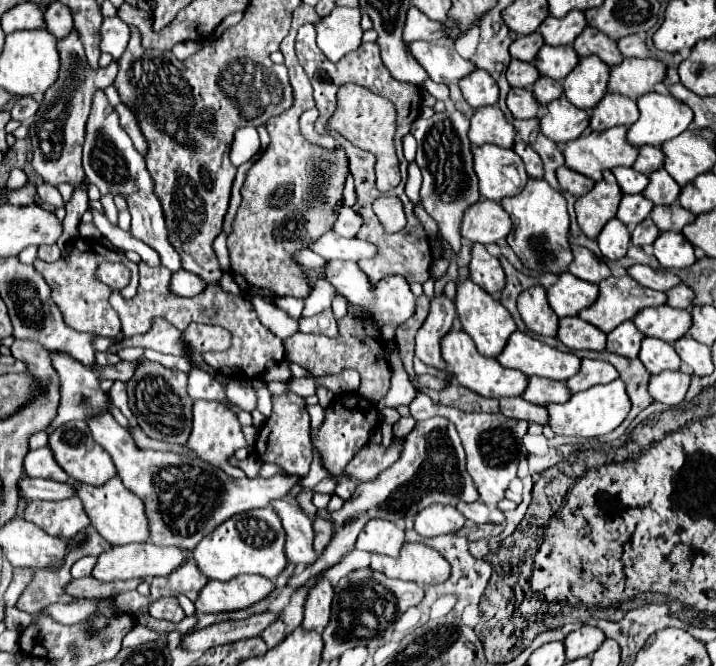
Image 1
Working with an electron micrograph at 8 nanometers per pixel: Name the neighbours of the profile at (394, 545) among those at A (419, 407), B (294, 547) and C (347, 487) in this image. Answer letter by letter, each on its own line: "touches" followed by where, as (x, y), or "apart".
A: apart
B: apart
C: apart

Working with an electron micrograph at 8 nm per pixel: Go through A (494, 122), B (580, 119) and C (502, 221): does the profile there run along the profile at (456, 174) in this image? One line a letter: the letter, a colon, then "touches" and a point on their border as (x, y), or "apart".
A: touches (468, 132)
B: apart
C: touches (463, 217)

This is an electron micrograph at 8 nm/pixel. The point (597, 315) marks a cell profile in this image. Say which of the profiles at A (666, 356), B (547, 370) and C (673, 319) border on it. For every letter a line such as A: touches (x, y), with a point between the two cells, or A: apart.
A: apart
B: apart
C: touches (649, 307)

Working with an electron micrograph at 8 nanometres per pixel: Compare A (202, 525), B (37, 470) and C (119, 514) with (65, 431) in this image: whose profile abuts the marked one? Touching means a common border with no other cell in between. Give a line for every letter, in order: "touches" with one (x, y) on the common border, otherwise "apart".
A: touches (101, 448)
B: touches (57, 461)
C: touches (96, 486)

